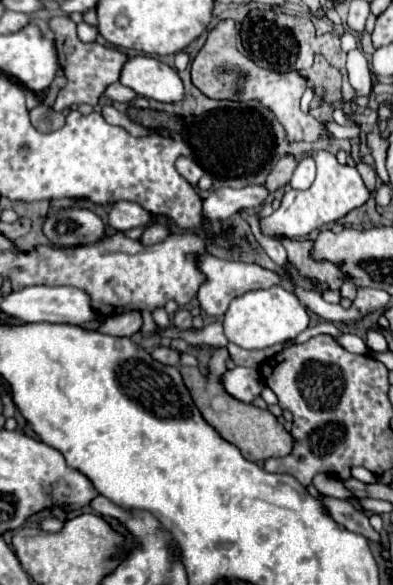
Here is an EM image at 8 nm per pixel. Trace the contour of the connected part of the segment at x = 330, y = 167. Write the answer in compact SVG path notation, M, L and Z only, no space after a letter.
M321 150L315 156L317 162L317 178L311 184L309 190L287 190L279 210L275 210L271 216L267 218L259 218L259 226L261 232L269 238L301 238L307 236L309 232L317 230L323 224L331 224L339 218L343 218L347 212L351 212L353 208L363 206L371 192L365 188L359 172L355 166L341 166L337 162L337 158L327 152Z

